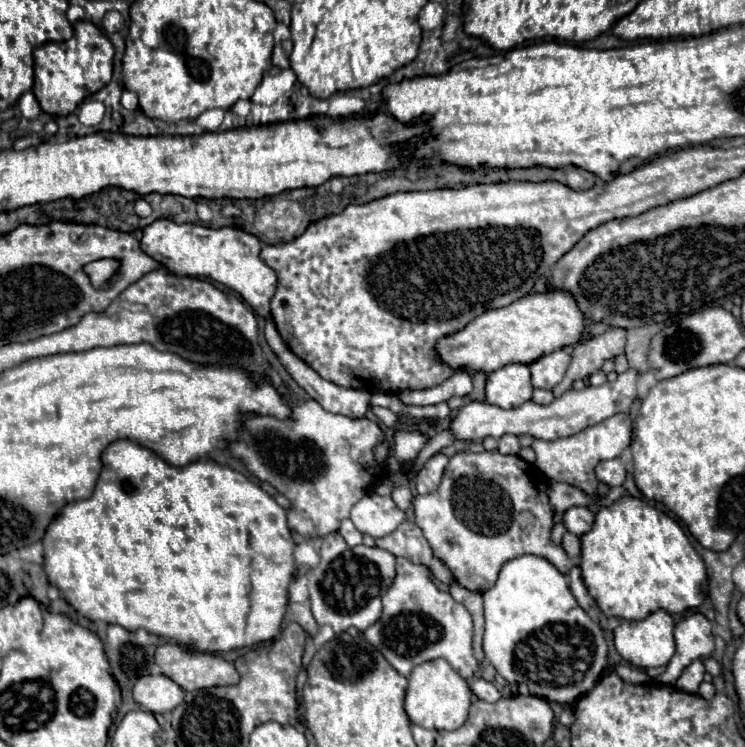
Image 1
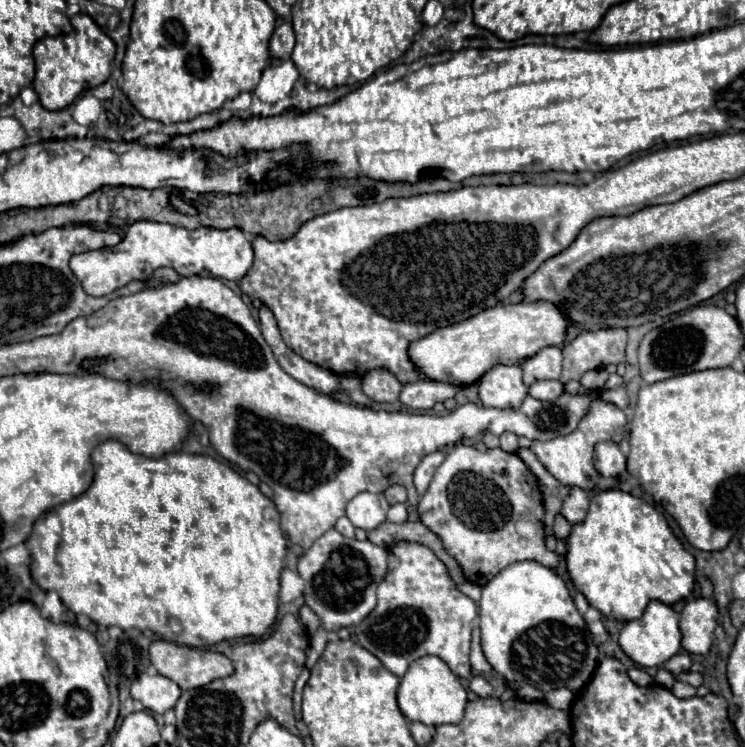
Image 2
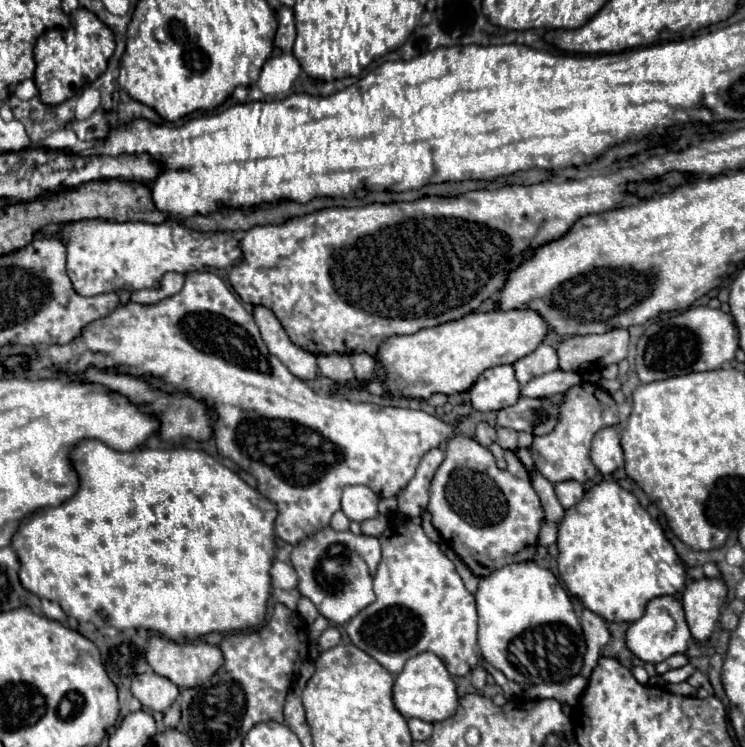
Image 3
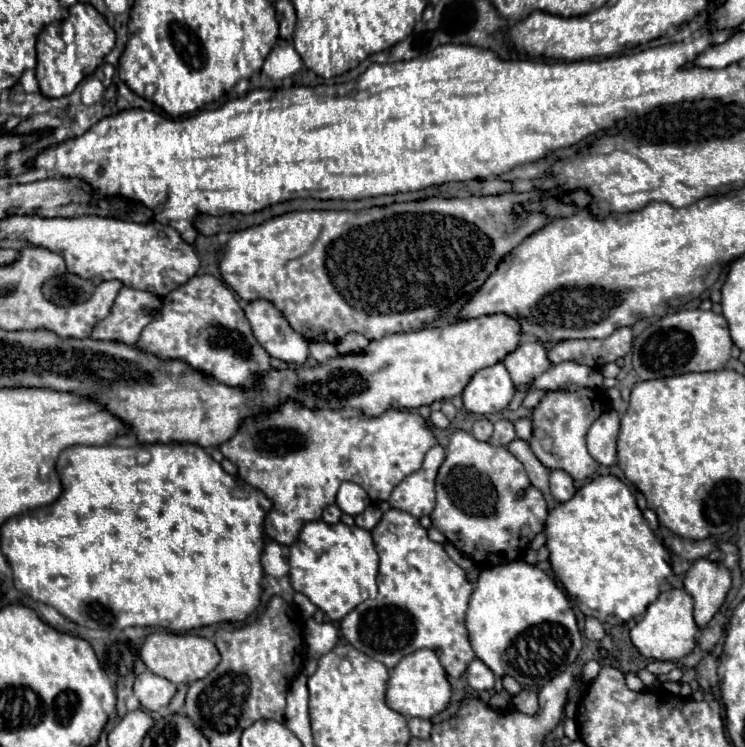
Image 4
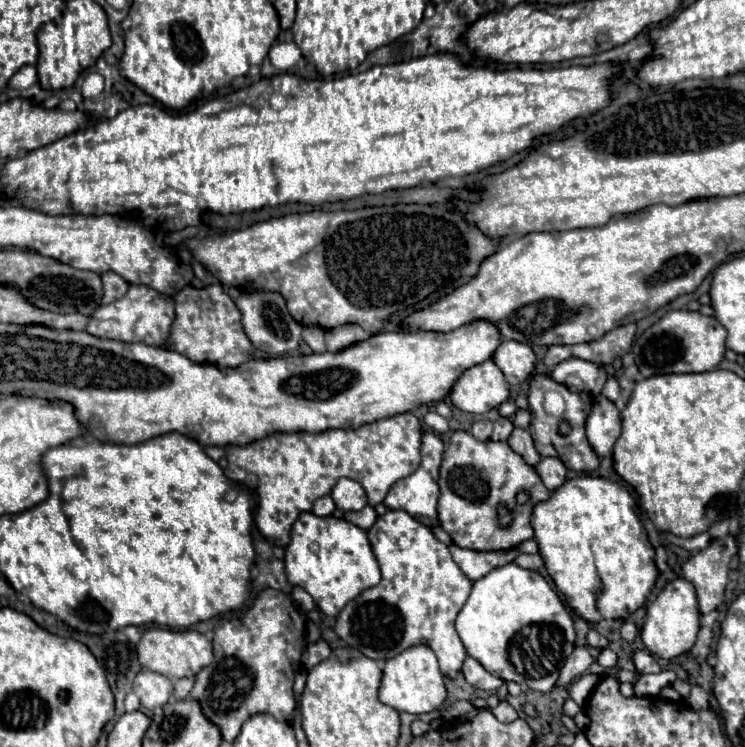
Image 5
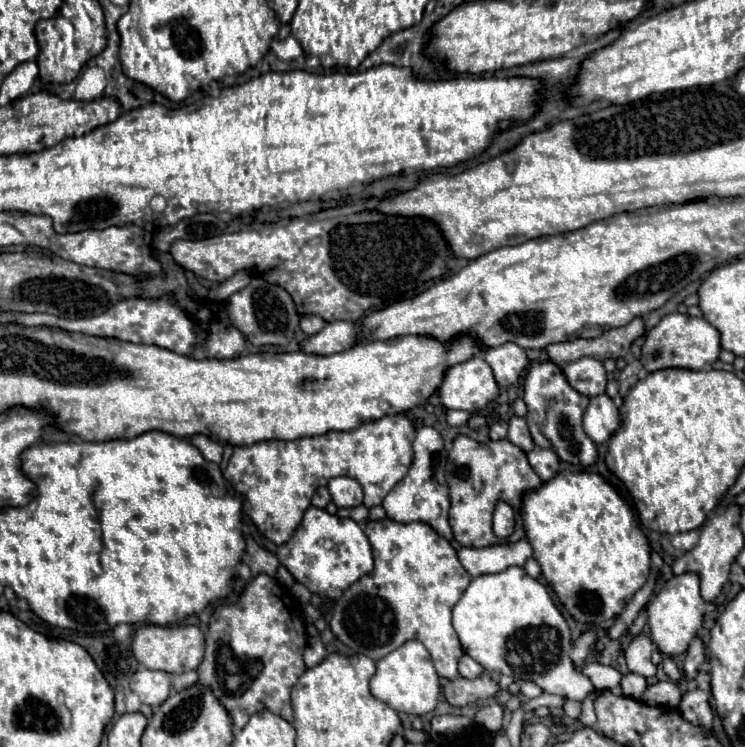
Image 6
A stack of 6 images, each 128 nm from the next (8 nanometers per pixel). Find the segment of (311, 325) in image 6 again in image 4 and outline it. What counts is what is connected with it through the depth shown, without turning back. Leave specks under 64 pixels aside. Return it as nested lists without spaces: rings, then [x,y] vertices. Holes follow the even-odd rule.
[[[312,342],[310,344],[310,354],[316,358],[316,362],[326,362],[328,358],[336,358],[340,356],[334,344],[328,342]]]

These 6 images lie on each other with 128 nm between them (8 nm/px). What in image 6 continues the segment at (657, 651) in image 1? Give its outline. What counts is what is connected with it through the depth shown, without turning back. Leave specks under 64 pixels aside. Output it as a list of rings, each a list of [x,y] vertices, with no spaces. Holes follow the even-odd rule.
[[[692,572],[674,576],[664,584],[664,588],[656,594],[654,602],[648,608],[648,626],[652,642],[666,656],[676,656],[686,652],[692,638],[698,634],[704,618],[704,600],[700,596],[700,578]]]

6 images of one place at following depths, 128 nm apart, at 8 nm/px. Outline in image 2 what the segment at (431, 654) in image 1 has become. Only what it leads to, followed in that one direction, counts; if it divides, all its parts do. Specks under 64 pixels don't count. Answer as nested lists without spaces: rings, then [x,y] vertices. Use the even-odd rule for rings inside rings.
[[[398,542],[394,546],[388,548],[390,558],[388,558],[388,574],[384,578],[384,582],[378,586],[378,606],[370,612],[370,616],[366,620],[362,620],[356,628],[356,640],[360,646],[364,646],[366,650],[370,650],[376,658],[380,658],[380,662],[396,676],[404,676],[410,662],[434,654],[438,658],[442,658],[450,670],[458,676],[458,678],[470,678],[470,632],[472,632],[472,624],[478,618],[478,606],[474,600],[470,600],[468,596],[464,596],[456,584],[452,582],[446,566],[434,556],[434,552],[422,544],[416,542]]]

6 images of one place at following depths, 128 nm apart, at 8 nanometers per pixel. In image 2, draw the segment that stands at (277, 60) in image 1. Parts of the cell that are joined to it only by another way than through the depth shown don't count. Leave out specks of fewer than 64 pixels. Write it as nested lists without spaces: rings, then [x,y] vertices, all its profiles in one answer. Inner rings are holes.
[[[288,22],[278,26],[270,40],[270,56],[278,60],[288,60],[294,50],[294,30]]]

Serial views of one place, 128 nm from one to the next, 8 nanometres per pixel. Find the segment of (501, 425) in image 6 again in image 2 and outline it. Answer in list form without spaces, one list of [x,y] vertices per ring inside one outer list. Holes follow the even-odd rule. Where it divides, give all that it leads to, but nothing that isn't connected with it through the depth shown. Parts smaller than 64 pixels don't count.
[[[504,432],[500,436],[500,448],[504,452],[516,452],[518,450],[518,436],[516,434],[510,434],[510,432]]]

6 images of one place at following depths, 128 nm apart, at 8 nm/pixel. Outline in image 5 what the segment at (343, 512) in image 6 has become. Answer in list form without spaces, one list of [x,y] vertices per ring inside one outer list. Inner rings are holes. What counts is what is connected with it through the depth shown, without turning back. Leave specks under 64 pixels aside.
[[[366,506],[366,508],[362,508],[362,510],[358,510],[358,512],[346,512],[344,514],[344,518],[348,520],[348,522],[352,522],[352,524],[356,524],[358,528],[364,528],[364,530],[370,530],[370,526],[374,524],[374,520],[376,520],[376,510],[372,508],[372,506]]]

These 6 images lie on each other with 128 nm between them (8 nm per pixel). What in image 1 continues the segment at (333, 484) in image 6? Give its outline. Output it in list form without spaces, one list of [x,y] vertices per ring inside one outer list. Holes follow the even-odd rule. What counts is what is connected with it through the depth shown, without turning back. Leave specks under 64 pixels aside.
[[[372,492],[356,502],[350,512],[350,520],[354,522],[354,526],[362,534],[370,534],[372,538],[388,536],[404,518],[406,514],[396,508],[390,496],[378,496]]]

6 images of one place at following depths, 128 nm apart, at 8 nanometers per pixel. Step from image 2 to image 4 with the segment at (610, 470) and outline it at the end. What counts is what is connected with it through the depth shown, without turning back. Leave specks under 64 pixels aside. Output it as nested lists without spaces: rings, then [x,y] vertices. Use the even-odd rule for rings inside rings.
[[[610,408],[588,430],[588,452],[602,466],[612,466],[616,462],[618,428],[620,416]]]

